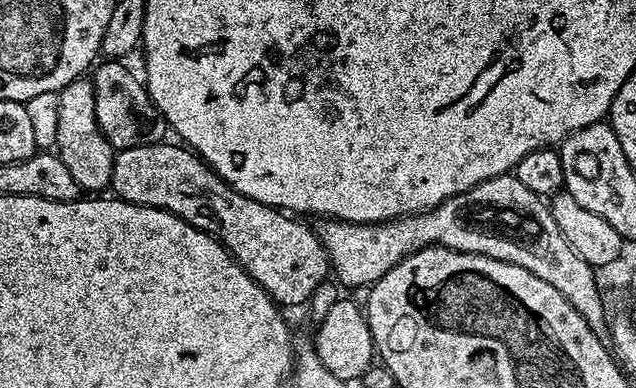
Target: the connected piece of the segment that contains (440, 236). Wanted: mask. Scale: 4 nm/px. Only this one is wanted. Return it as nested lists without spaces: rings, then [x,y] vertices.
[[[513,174],[488,178],[472,190],[456,194],[440,206],[431,208],[428,212],[417,212],[414,216],[401,216],[398,220],[386,220],[382,224],[349,224],[343,220],[331,220],[322,218],[317,221],[316,231],[324,250],[330,259],[330,266],[333,275],[338,275],[338,280],[346,288],[362,288],[376,283],[392,266],[396,266],[413,252],[419,252],[422,248],[433,248],[441,246],[451,248],[457,252],[471,252],[480,254],[488,258],[496,258],[500,262],[508,262],[512,266],[524,266],[524,270],[532,270],[536,278],[544,278],[551,286],[556,286],[564,298],[578,311],[580,318],[588,322],[588,326],[593,332],[601,333],[608,324],[608,313],[602,305],[602,292],[598,289],[598,280],[595,269],[590,267],[590,263],[560,234],[560,226],[556,226],[554,216],[549,210],[547,201],[528,190],[524,182],[517,180]]]

